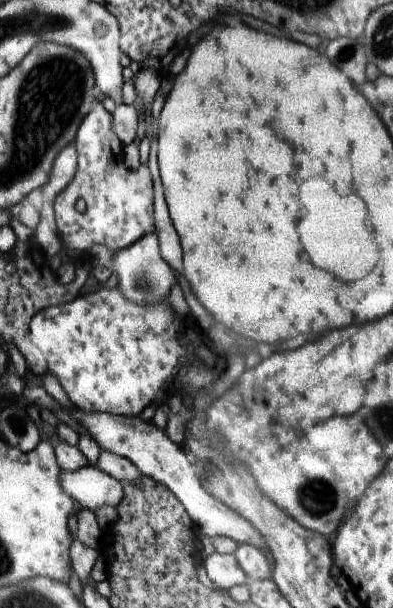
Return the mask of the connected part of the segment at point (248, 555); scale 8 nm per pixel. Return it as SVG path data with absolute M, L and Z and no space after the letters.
M239 543L234 551L234 556L245 572L247 579L245 585L248 586L251 580L272 579L272 567L268 562L267 554L260 548L247 543Z

